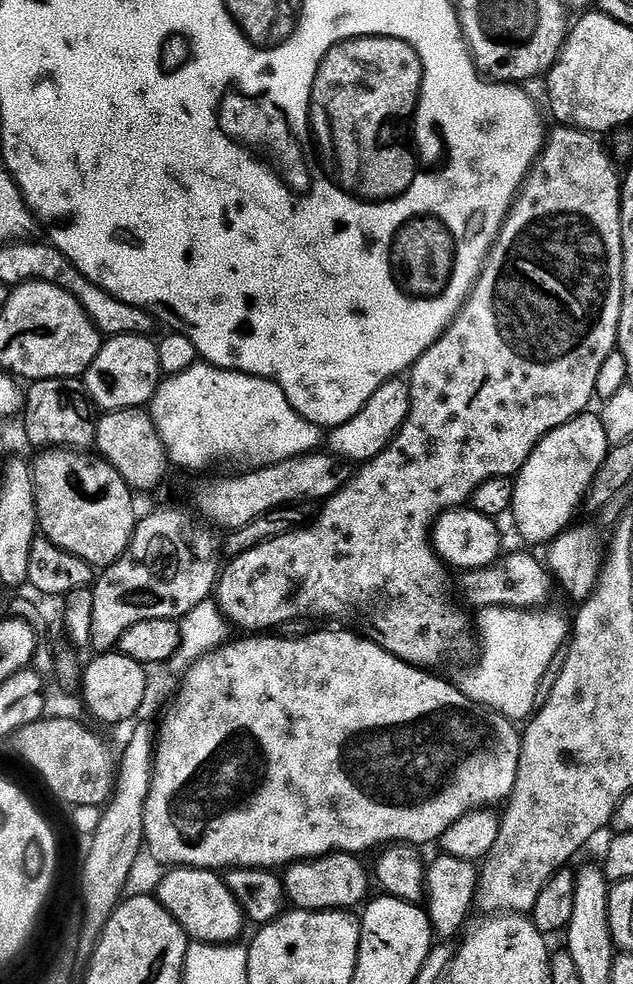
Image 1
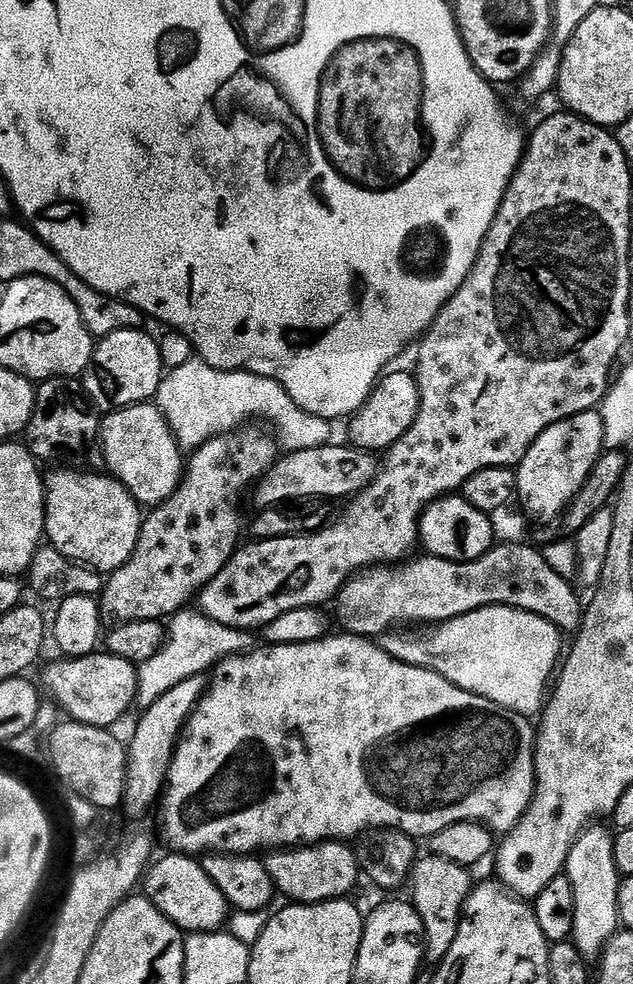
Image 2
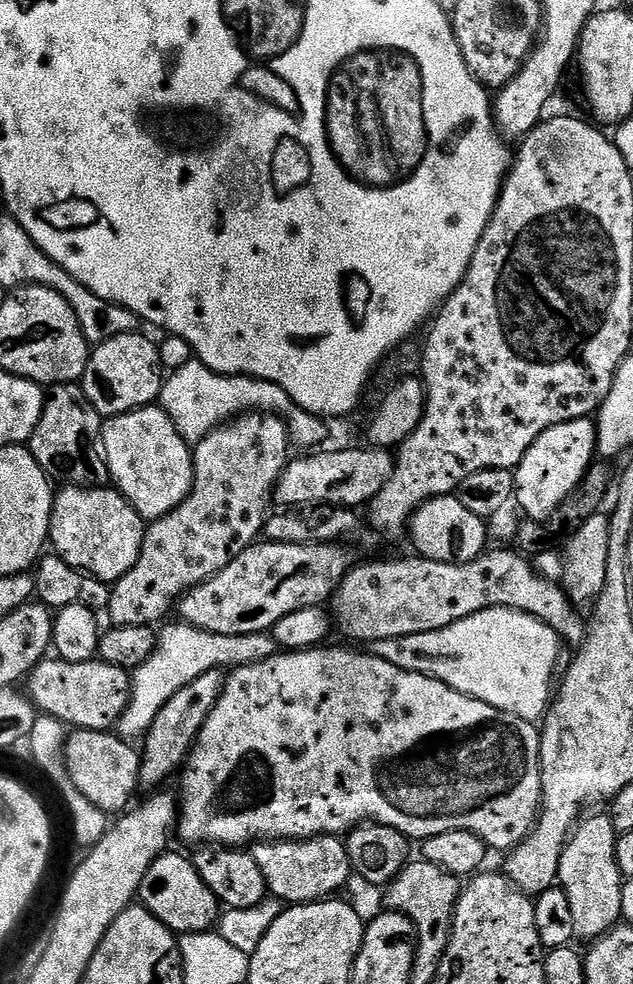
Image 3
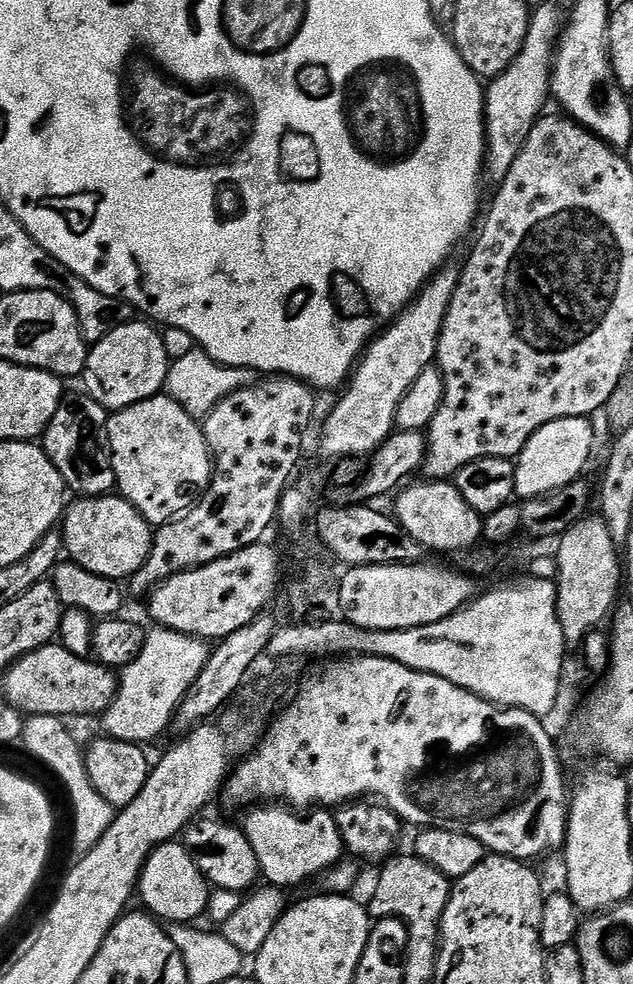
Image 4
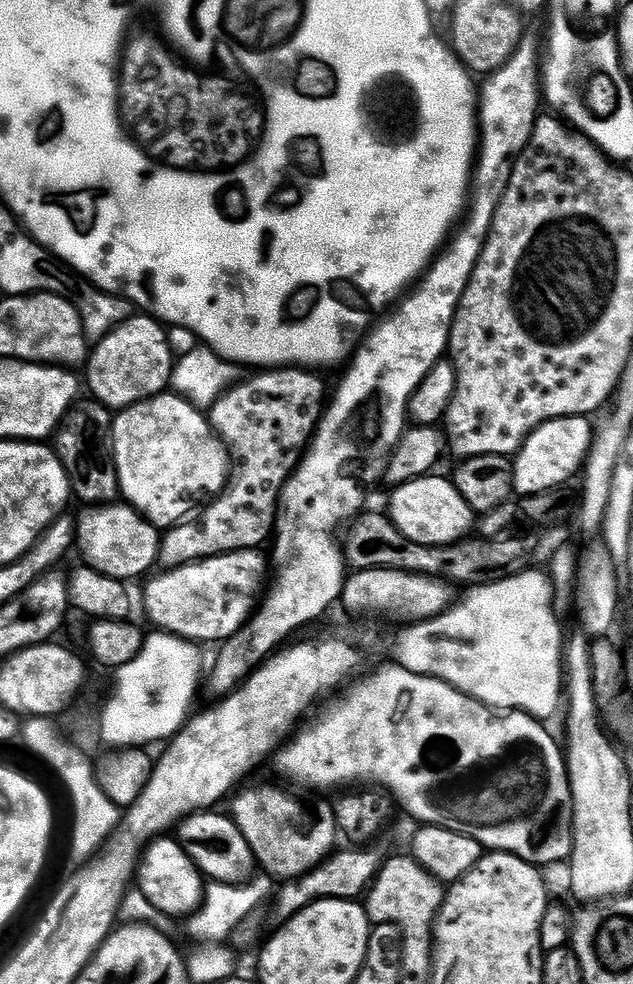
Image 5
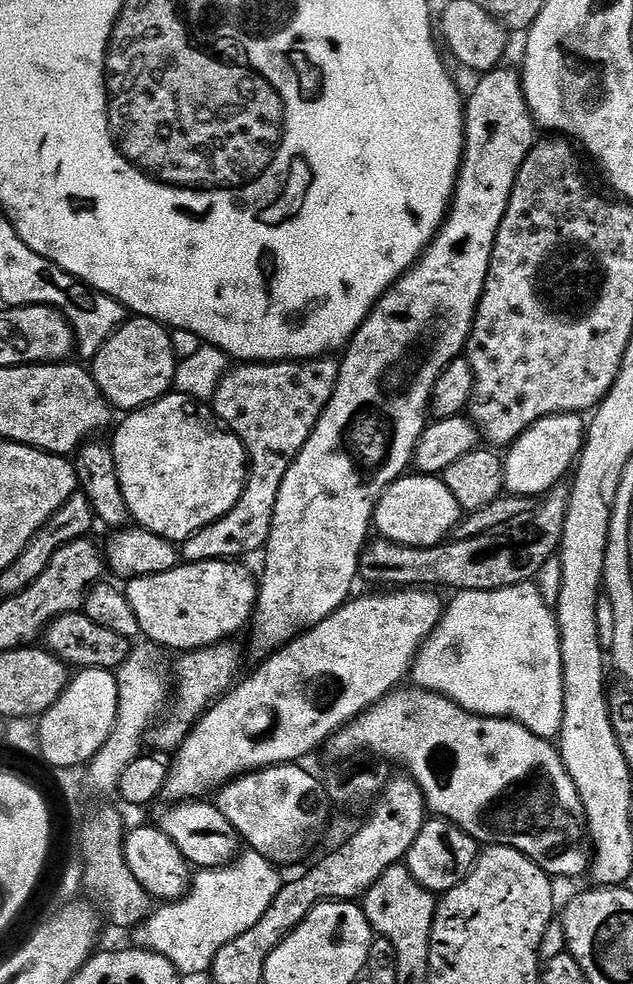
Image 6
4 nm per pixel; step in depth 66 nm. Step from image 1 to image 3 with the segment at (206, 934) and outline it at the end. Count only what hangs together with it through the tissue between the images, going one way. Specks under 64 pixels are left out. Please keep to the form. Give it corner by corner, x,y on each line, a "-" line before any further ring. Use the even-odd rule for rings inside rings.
169,850
156,859
146,870
146,878
142,878
142,886
138,900
143,907
165,924
170,931
183,934
186,932
207,932
217,923
222,912
222,905
215,894
202,882
195,863
175,850

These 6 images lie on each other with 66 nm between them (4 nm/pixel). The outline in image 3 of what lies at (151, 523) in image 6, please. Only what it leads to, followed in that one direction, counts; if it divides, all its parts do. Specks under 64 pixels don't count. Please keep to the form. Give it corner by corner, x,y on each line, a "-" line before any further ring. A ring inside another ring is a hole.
159,406
136,408
126,414
107,417
104,420
102,442
111,483
121,496
130,501
132,509
145,522
151,522
170,514
192,492
192,481
196,478
192,469
193,449
189,441
184,439
184,435
176,429
174,422
163,408

